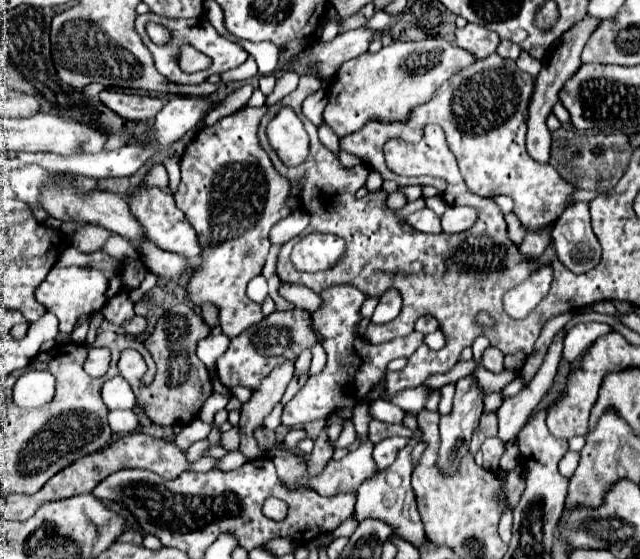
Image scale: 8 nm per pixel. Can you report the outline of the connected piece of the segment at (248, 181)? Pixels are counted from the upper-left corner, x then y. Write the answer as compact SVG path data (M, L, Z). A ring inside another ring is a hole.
M247 106L209 128L201 128L181 158L181 184L179 192L175 194L177 208L187 216L187 220L199 236L199 244L203 246L203 262L193 268L193 274L187 284L187 296L195 306L203 306L205 302L215 304L219 310L221 330L229 338L235 338L249 326L261 322L261 306L247 298L245 286L251 278L255 278L261 272L265 264L269 252L271 226L287 214L291 214L291 210L285 206L285 198L289 196L289 182L273 170L267 152L259 146L257 140L257 126L265 112L267 106ZM255 244L259 244L259 252L247 252L247 248L255 248Z

